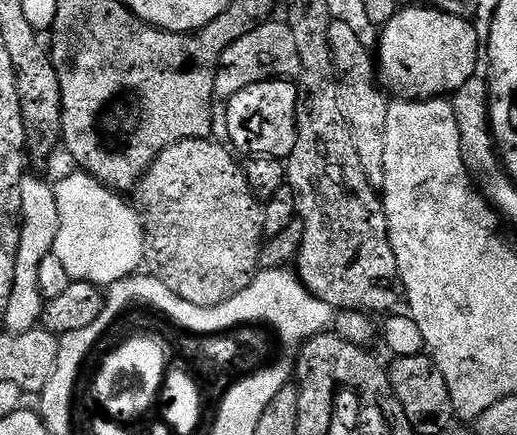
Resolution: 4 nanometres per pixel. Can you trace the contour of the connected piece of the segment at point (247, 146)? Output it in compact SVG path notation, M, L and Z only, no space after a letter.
M290 80L257 82L236 92L236 96L225 103L229 145L235 151L243 150L246 156L259 154L289 159L292 148L296 148L298 135L298 92L299 87Z

